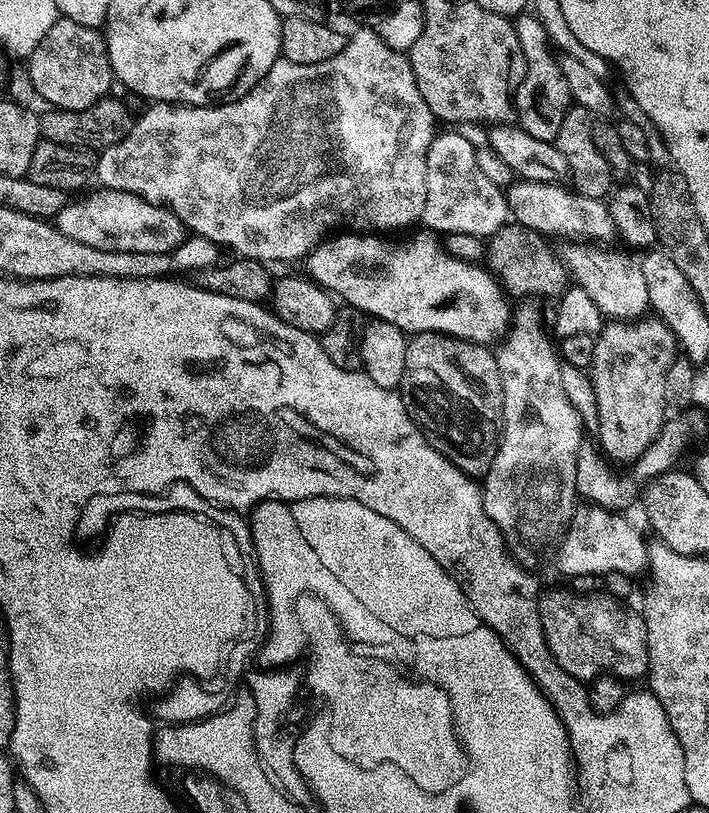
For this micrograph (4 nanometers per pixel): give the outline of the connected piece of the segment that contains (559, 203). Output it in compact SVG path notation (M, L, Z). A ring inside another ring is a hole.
M520 180L507 189L508 210L515 223L546 237L561 236L564 240L608 240L617 235L617 228L604 200L586 198L571 187Z

